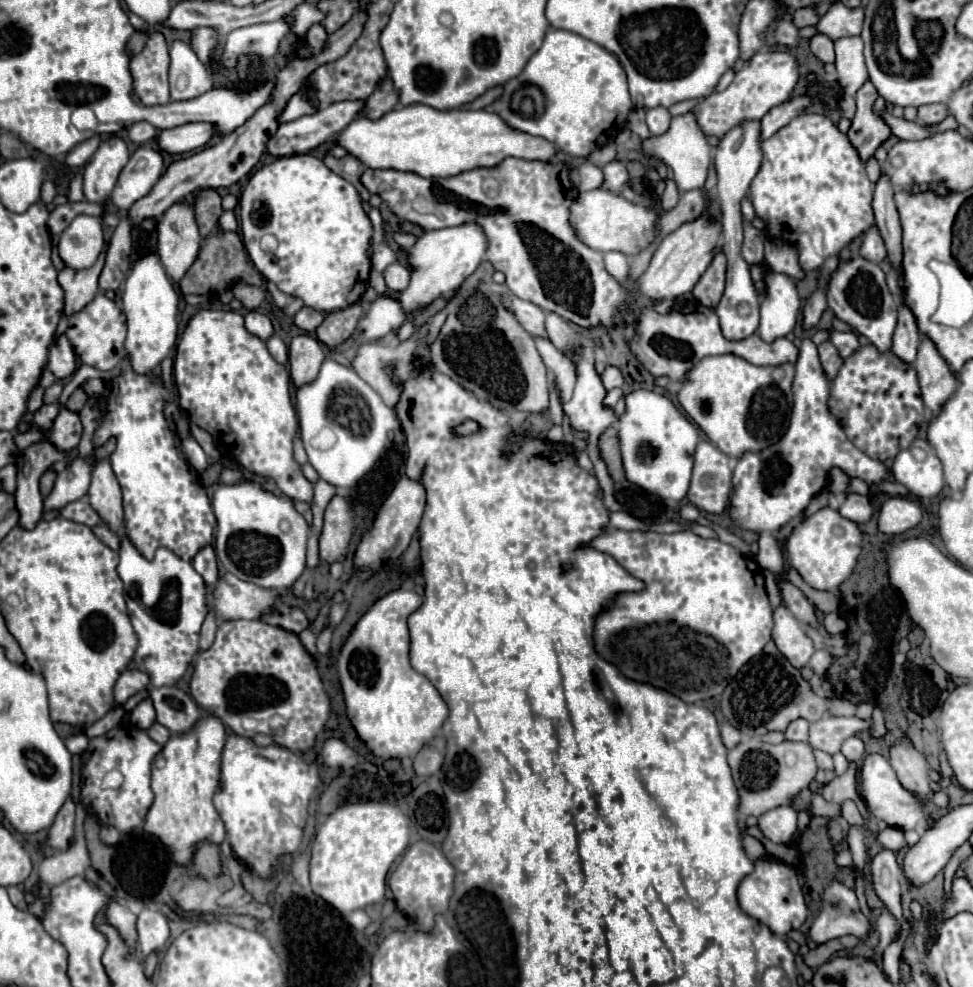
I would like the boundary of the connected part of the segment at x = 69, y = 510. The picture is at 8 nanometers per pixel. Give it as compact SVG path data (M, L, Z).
M70 502L70 504L66 504L60 510L60 518L66 518L66 520L72 520L72 522L90 526L90 528L94 528L98 524L104 524L100 514L88 502Z

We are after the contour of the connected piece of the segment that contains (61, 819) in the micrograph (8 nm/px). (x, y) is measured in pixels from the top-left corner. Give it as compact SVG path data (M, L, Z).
M72 798L64 802L60 812L56 814L56 820L48 834L48 844L58 850L66 850L70 846L70 840L74 836L74 818L76 818L76 804Z

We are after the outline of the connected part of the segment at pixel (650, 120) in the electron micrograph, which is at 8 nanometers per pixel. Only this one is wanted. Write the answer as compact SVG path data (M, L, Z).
M660 106L646 110L646 124L650 128L650 134L664 134L670 124L670 112Z

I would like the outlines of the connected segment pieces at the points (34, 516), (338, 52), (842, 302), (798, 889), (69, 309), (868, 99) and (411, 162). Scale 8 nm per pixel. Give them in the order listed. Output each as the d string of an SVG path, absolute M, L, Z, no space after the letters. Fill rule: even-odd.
M38 442L26 448L18 458L18 488L16 510L20 514L18 526L32 530L42 520L42 494L38 490L40 476L54 464L66 462L68 454L56 448L52 442Z
M358 12L344 28L340 28L338 32L334 32L328 42L324 44L324 50L316 56L312 56L310 60L300 60L300 58L294 58L284 70L280 70L280 74L276 76L276 88L274 88L274 98L270 104L262 106L244 126L240 126L238 130L222 136L222 140L216 144L216 146L210 146L190 158L184 158L184 160L178 160L178 162L172 162L166 172L160 176L160 180L152 186L152 190L140 198L138 202L132 204L132 208L128 210L128 216L132 218L134 224L140 224L144 218L160 218L174 202L182 200L184 196L188 196L190 192L196 192L196 190L204 190L204 188L218 188L218 186L232 186L234 182L238 182L240 178L244 178L254 166L256 162L260 160L262 152L264 152L264 144L268 142L268 138L278 130L278 122L276 122L276 116L282 112L286 100L296 94L302 86L302 82L320 66L320 64L326 64L326 62L332 62L336 58L342 58L348 48L352 46L352 42L360 36L362 32L362 26L366 22L366 14L364 12Z
M862 256L840 260L838 270L830 274L830 282L826 284L826 298L828 308L834 312L838 320L850 324L858 334L866 336L878 350L890 350L898 308L886 286L884 272L876 262L870 262Z
M760 858L754 864L756 864L754 872L748 874L738 886L740 908L748 916L766 924L778 936L784 936L792 928L800 928L804 924L806 916L808 916L808 910L806 910L806 904L804 904L802 886L800 886L796 870L774 860L774 858Z
M104 254L96 260L92 268L86 268L86 270L64 268L58 274L58 282L64 290L64 316L66 318L82 310L82 306L86 306L86 302L90 302L90 298L98 294L100 290L98 276L102 272L102 266L104 266Z
M868 80L856 94L856 114L852 118L850 130L846 132L850 144L858 150L862 162L866 162L876 152L876 148L890 136L890 128L872 110L876 98L878 94Z
M422 104L392 110L392 112L384 114L380 120L358 118L358 120L350 122L336 136L336 140L352 156L360 158L364 162L364 166L368 166L368 168L384 168L384 170L392 168L392 170L402 170L402 172L414 172L422 178L448 178L448 176L462 174L462 172L474 170L474 168L494 168L508 156L520 158L520 160L552 162L552 158L558 152L558 148L552 142L548 142L546 138L538 138L538 136L526 134L522 130L514 130L496 112L488 112L488 110L448 110L448 112L440 112L440 110L434 110L430 106L422 106Z

